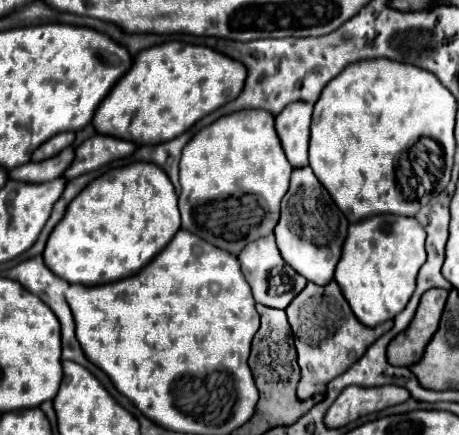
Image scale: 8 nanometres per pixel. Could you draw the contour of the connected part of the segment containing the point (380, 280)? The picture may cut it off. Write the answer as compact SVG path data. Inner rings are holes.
M374 215L350 225L334 279L360 323L376 327L404 309L416 289L416 273L426 261L424 241L426 233L414 217Z

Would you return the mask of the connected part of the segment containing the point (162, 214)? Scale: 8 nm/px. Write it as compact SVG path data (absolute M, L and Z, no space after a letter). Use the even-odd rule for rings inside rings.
M136 161L124 167L116 167L88 183L68 205L66 215L54 227L44 249L44 261L52 273L66 279L68 283L82 285L104 285L130 275L136 275L148 265L176 235L180 229L178 197L172 181L162 167L146 161Z

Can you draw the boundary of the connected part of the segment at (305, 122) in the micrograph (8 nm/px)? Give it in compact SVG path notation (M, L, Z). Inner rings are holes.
M296 101L276 115L276 131L292 167L308 165L308 135L312 103Z

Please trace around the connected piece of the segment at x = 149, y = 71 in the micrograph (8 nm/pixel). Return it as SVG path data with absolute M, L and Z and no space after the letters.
M168 41L142 49L92 117L96 133L134 145L156 145L188 131L198 119L232 101L244 85L244 69L204 45Z

